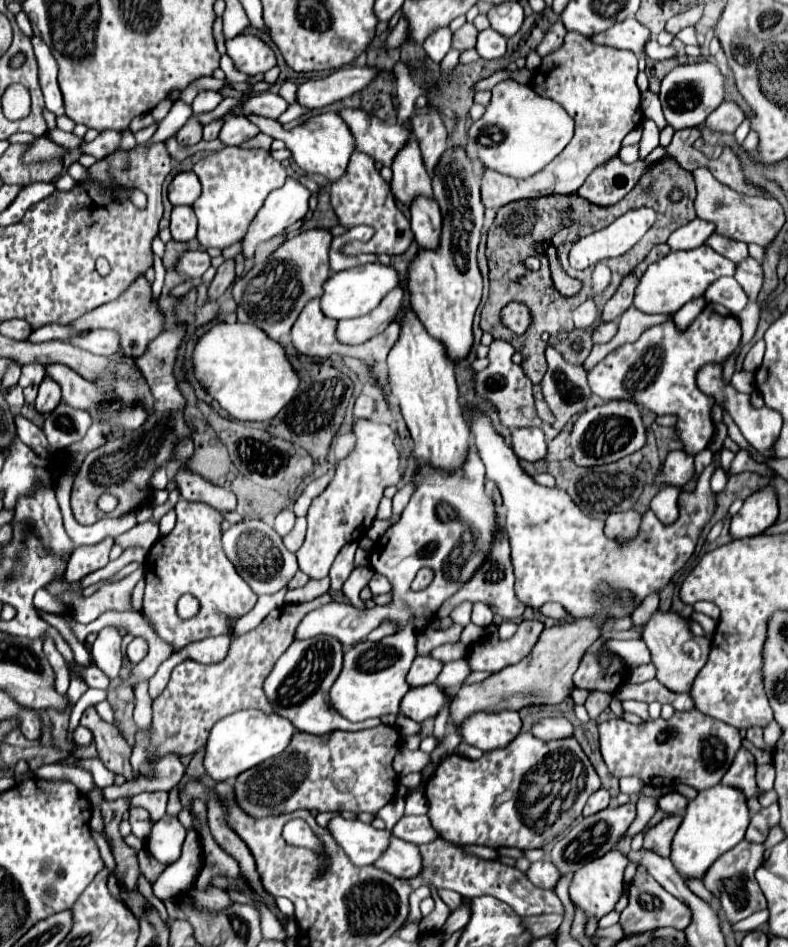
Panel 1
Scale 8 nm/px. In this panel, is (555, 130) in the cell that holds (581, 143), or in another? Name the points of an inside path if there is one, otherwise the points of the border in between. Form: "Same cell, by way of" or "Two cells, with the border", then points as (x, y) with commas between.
Two cells, with the border (528, 178), (541, 172), (566, 148), (573, 138), (575, 128), (574, 119), (560, 104), (536, 94), (536, 91), (530, 84)

